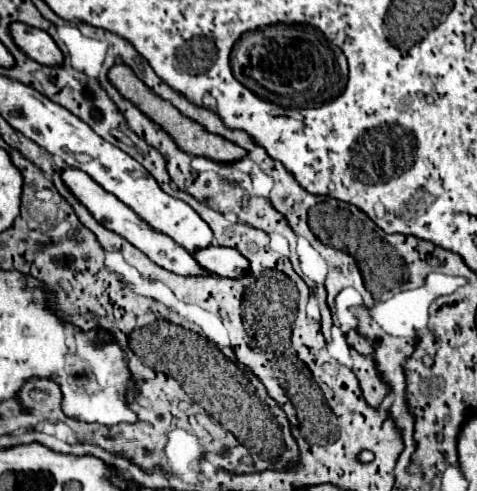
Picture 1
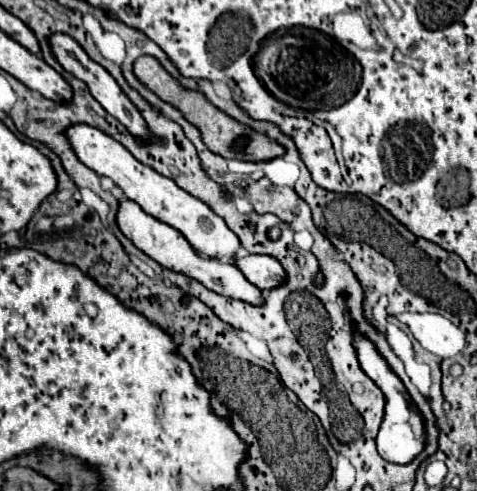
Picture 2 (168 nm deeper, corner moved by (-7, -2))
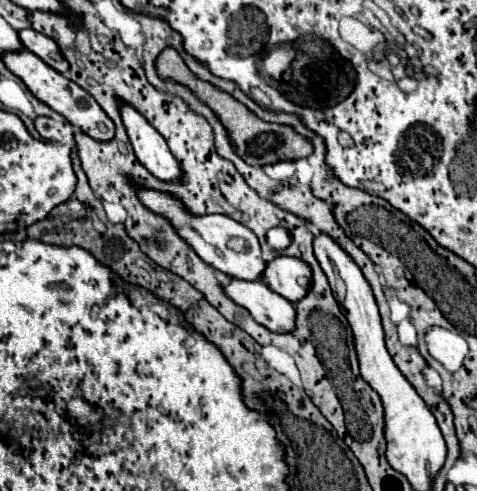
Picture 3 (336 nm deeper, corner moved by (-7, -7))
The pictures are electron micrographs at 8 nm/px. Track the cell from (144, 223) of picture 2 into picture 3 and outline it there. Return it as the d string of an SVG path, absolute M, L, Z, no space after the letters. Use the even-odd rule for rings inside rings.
M229 276L229 282L223 284L223 292L239 306L243 306L259 324L271 332L291 332L295 326L295 306L283 296L271 292L261 280L235 280Z

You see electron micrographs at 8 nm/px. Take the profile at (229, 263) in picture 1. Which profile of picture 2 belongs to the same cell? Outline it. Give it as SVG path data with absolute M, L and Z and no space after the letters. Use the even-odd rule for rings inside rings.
M245 255L237 259L239 271L247 275L251 283L259 289L275 289L285 283L285 269L283 265L271 255Z

